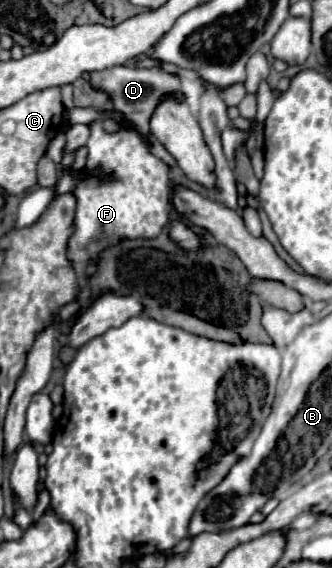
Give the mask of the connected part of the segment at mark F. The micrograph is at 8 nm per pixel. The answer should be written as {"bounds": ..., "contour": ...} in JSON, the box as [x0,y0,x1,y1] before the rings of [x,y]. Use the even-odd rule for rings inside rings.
{"bounds":[70,121,172,275],"contour":[[[100,121],[92,123],[92,135],[86,143],[88,147],[88,167],[102,167],[106,173],[114,175],[112,183],[84,181],[78,185],[74,195],[78,195],[76,209],[76,231],[70,237],[70,261],[76,267],[84,267],[88,275],[96,271],[98,253],[120,239],[136,239],[136,237],[156,237],[160,227],[168,221],[172,211],[170,189],[172,181],[168,177],[168,165],[150,155],[144,147],[140,135],[130,127],[122,125],[122,131],[108,135],[104,133]]]}

